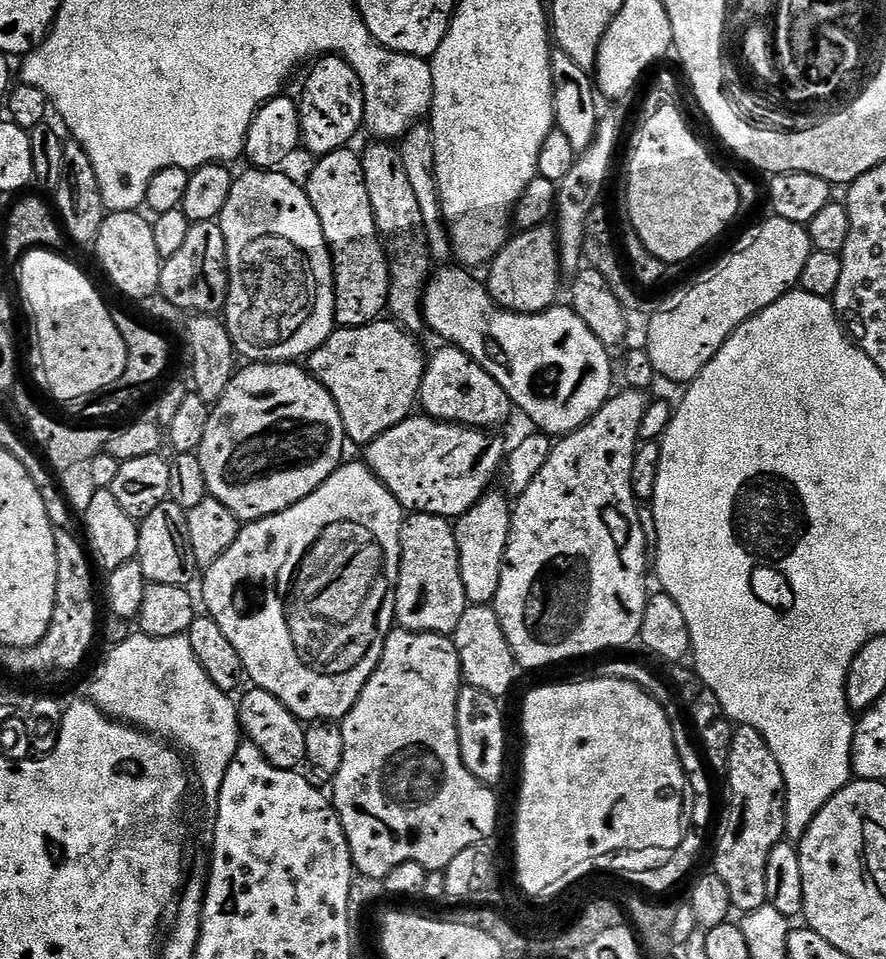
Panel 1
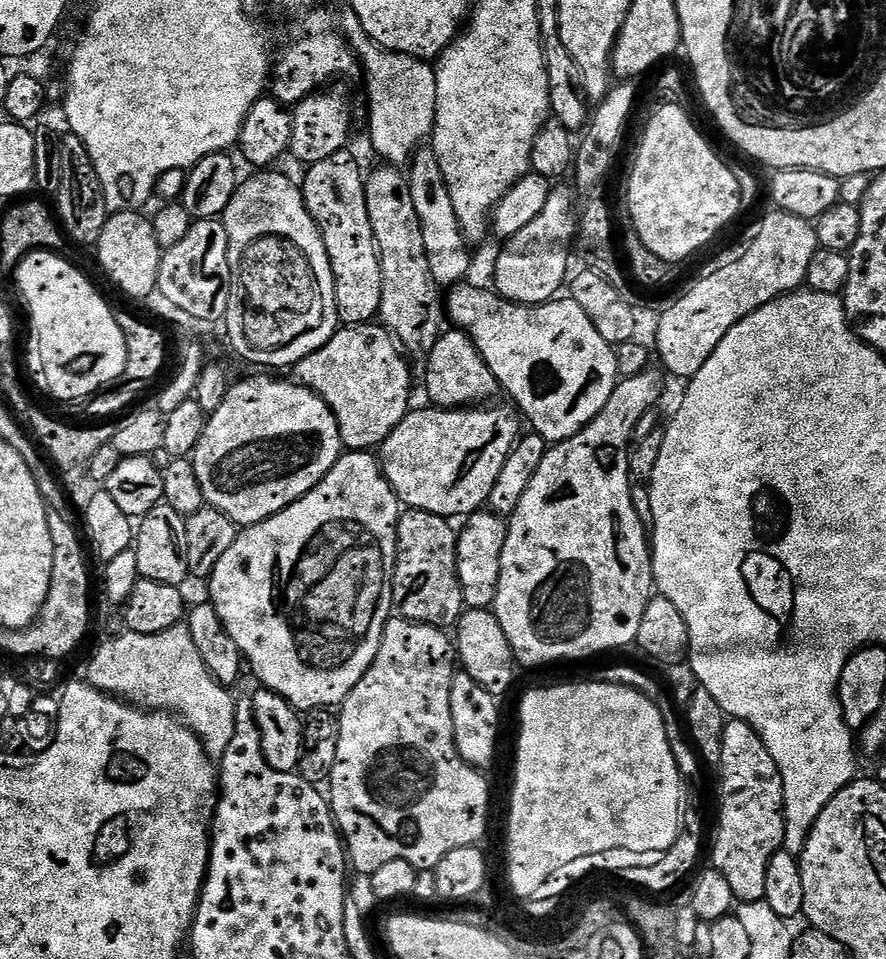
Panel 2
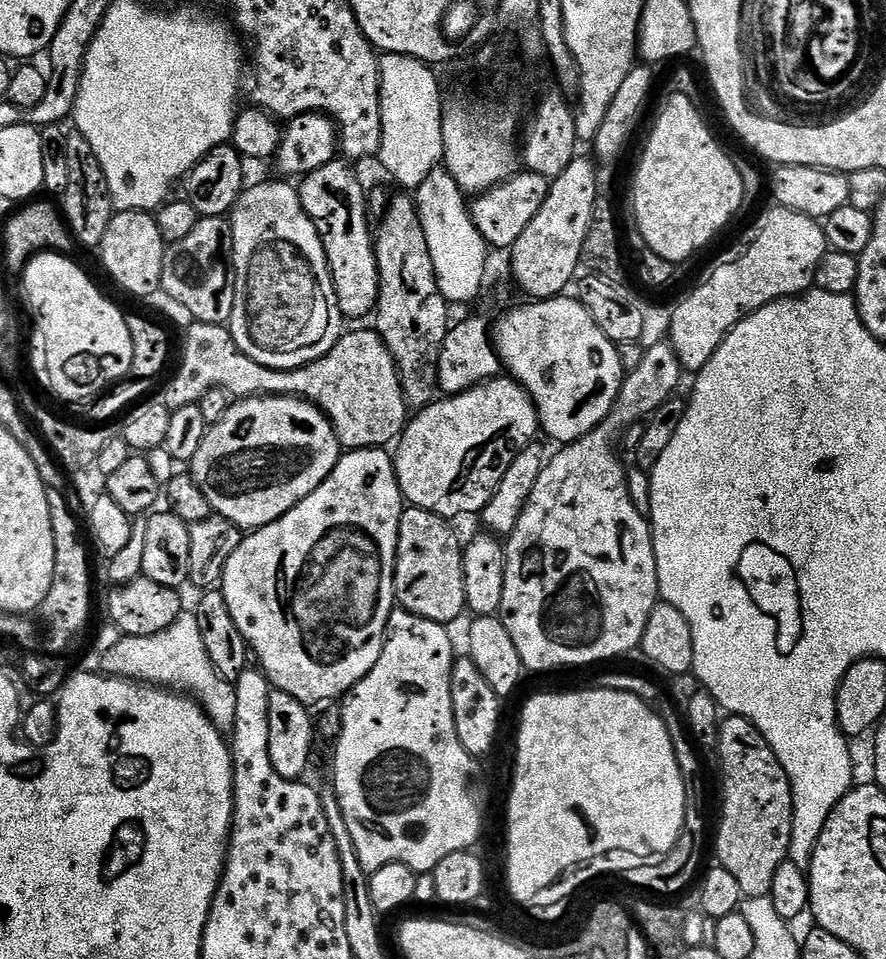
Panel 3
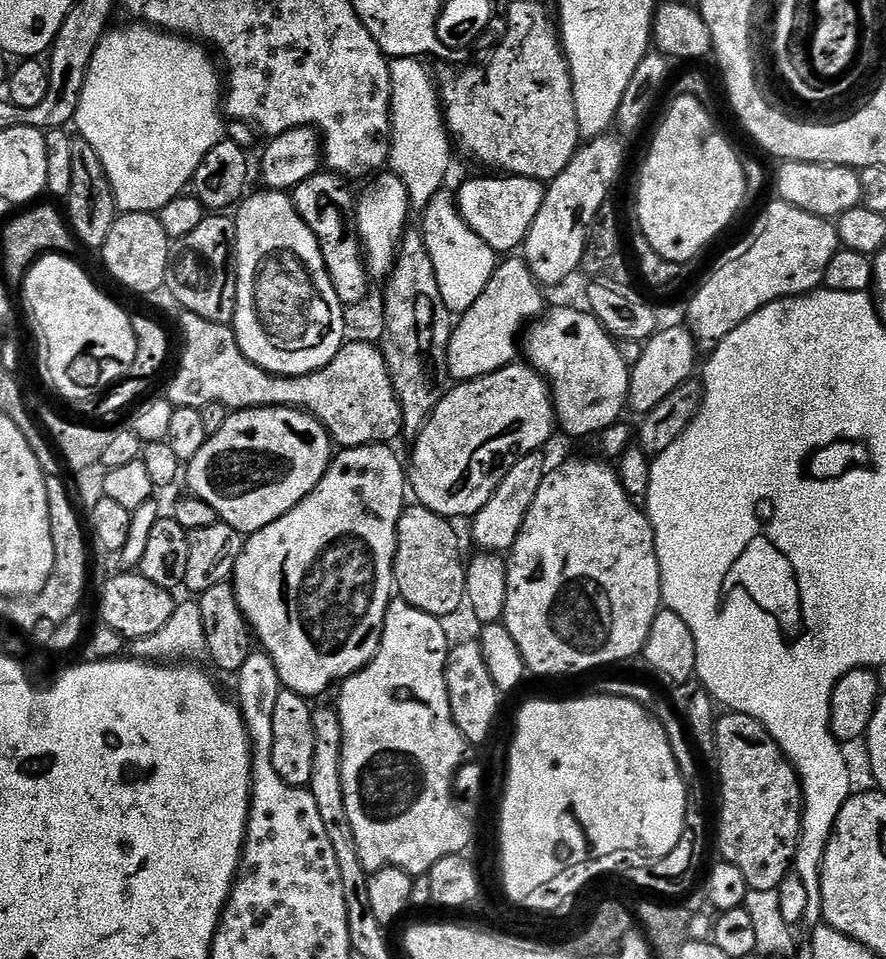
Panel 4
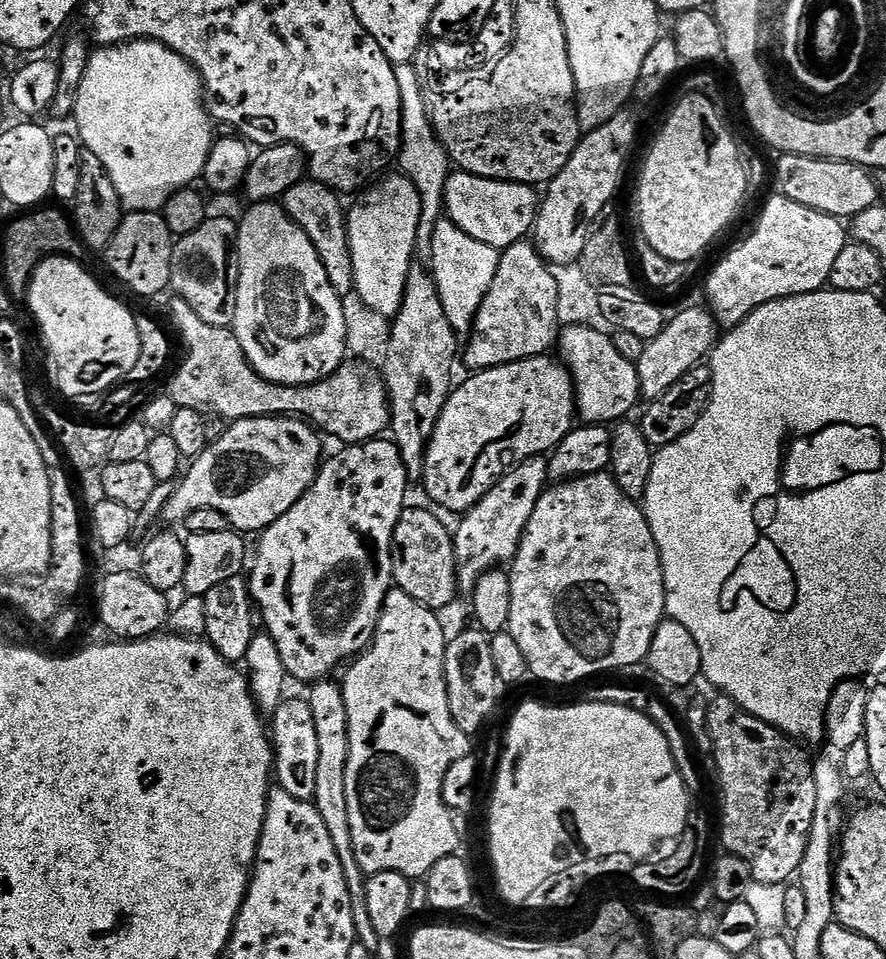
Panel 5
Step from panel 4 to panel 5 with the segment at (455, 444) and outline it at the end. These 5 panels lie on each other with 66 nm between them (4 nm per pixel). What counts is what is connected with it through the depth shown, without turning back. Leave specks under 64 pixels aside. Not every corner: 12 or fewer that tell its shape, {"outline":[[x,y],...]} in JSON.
{"outline":[[545,354],[453,387],[424,492],[463,514],[574,427]]}

